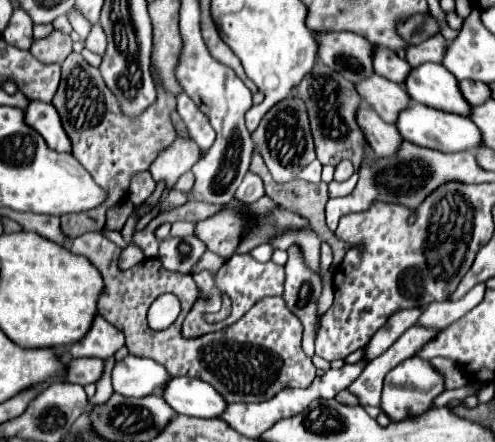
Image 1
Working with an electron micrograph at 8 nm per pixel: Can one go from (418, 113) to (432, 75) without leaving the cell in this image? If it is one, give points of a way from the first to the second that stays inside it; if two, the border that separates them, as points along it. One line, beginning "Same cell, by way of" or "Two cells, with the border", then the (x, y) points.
Two cells, with the border (411, 102), (426, 104), (428, 107), (443, 110), (443, 112), (461, 114), (461, 116), (468, 115)

